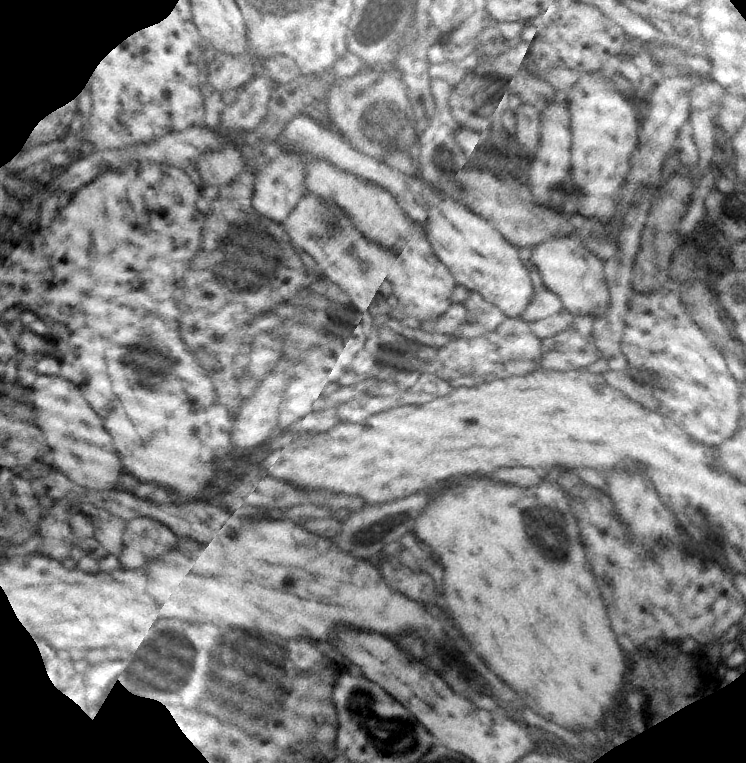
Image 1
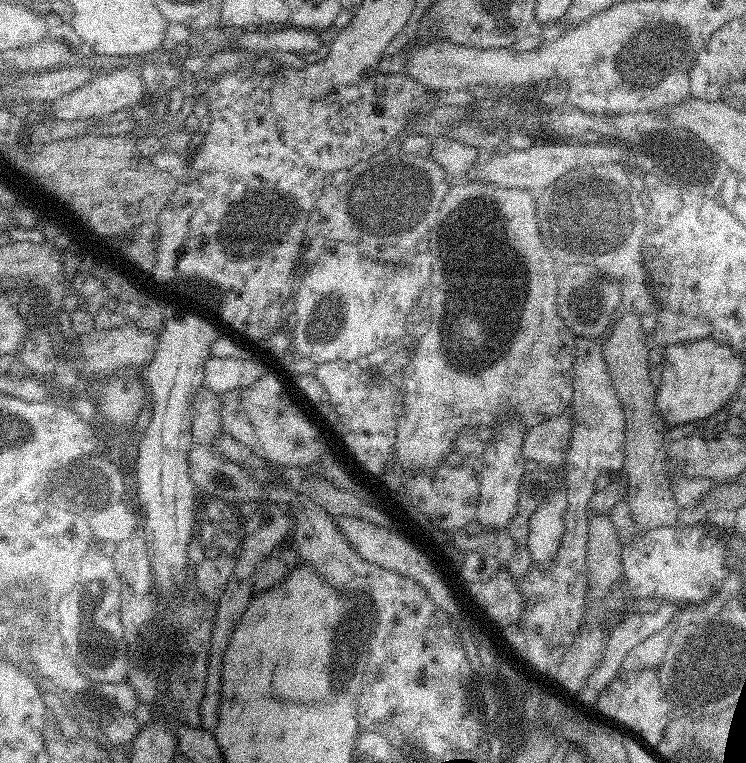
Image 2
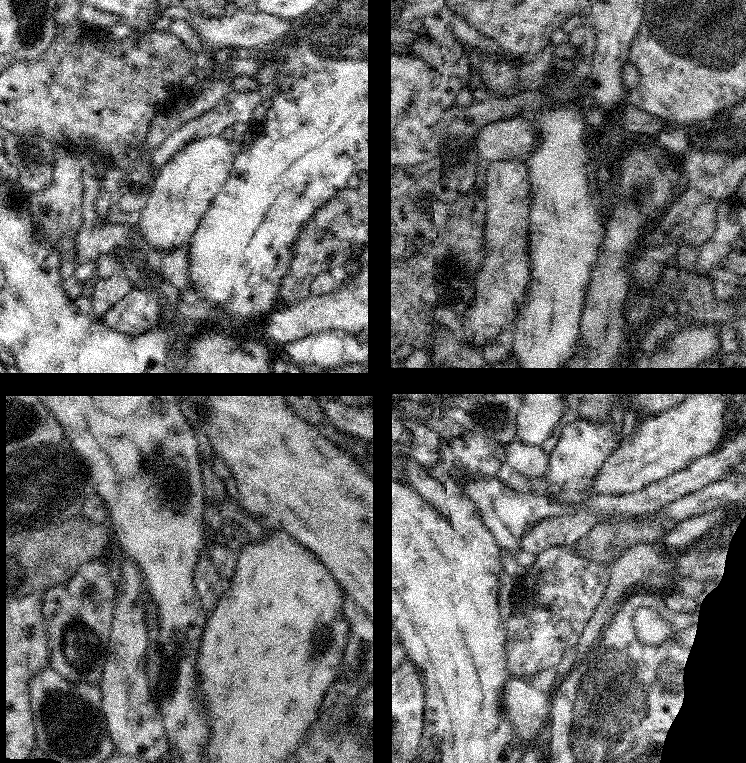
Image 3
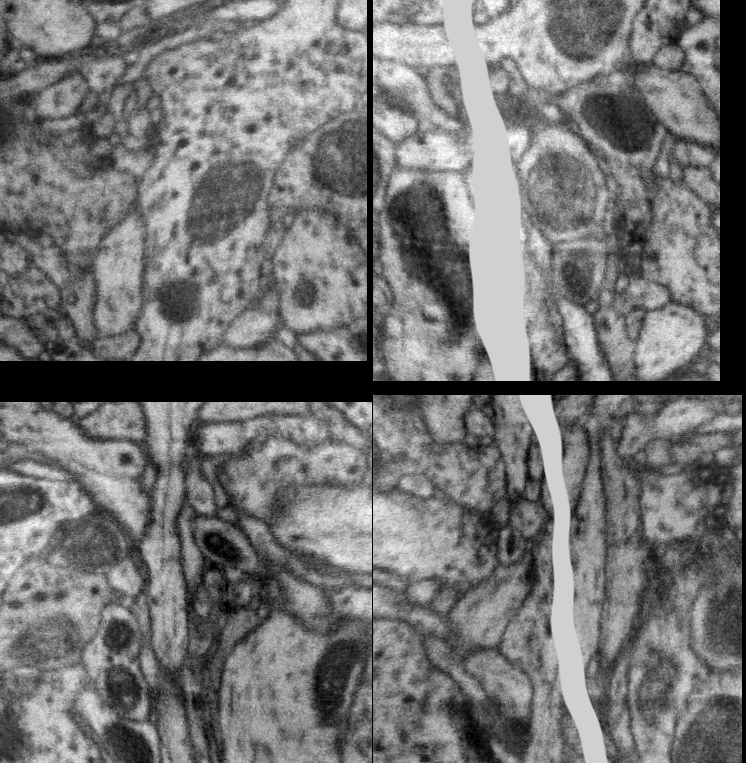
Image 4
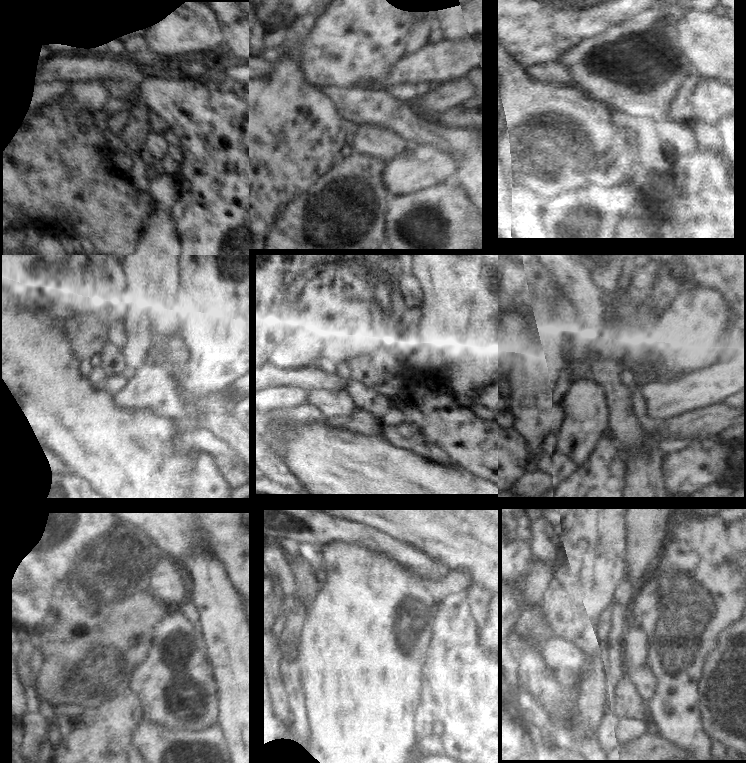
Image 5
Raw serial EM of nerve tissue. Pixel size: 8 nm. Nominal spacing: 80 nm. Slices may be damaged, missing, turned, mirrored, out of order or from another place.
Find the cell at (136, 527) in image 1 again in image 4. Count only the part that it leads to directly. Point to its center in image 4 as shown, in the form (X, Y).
(121, 419)

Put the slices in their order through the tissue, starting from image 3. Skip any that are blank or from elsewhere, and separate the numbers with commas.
3, 1, 5, 4, 2

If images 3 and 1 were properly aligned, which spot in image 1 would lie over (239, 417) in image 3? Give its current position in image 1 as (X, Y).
(296, 468)

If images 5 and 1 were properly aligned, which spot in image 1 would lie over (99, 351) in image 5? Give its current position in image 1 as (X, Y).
(72, 552)

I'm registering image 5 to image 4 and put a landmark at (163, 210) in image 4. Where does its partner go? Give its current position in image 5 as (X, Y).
(192, 249)

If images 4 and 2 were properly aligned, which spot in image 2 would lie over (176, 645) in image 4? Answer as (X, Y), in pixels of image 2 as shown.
(175, 598)

